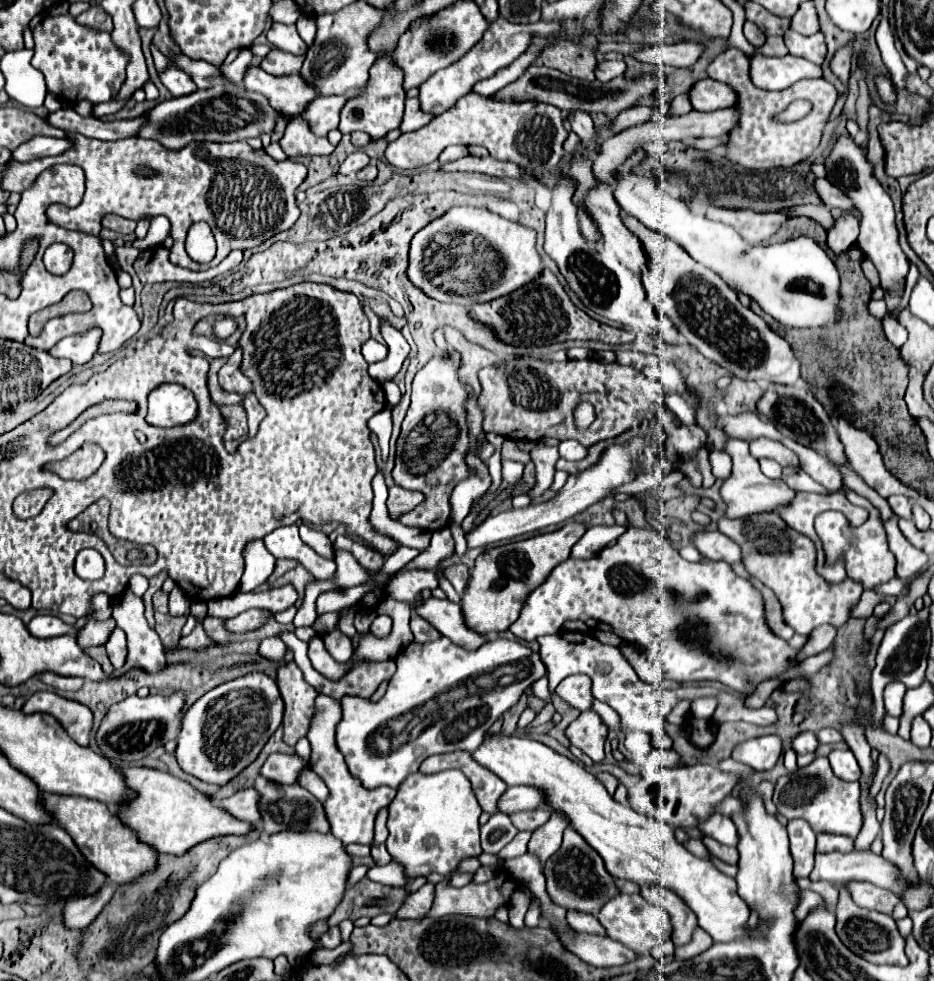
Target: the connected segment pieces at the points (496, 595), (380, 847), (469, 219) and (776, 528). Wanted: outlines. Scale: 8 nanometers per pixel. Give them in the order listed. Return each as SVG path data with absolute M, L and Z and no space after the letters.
M568 522L566 526L554 532L538 534L520 542L510 542L506 546L490 548L484 554L480 554L476 558L476 566L470 574L470 582L462 596L462 612L468 628L484 636L508 630L510 624L516 622L520 608L526 596L532 592L532 588L540 586L554 570L554 566L558 566L570 556L572 546L582 538L586 528L588 526L582 522Z
M372 844L372 858L374 858L374 862L376 862L378 866L390 864L390 860L392 860L392 856L388 854L388 850L386 850L384 844Z
M452 208L444 216L432 220L416 232L408 252L408 280L426 296L438 302L456 302L472 306L476 302L490 302L534 280L542 270L540 254L536 252L536 232L518 222L500 218L482 208Z
M760 512L748 518L720 518L718 530L734 540L744 552L744 568L750 576L768 586L782 606L784 622L796 634L808 634L816 626L832 624L842 626L852 612L852 606L860 600L864 588L856 580L842 580L840 584L828 584L816 572L816 546L800 532L784 524L776 512Z

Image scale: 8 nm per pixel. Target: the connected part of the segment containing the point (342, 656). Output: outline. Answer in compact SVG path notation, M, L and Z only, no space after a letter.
M332 630L324 636L324 644L326 644L326 650L332 654L334 660L338 662L348 662L354 648L352 648L352 642L348 636L344 636L340 630Z

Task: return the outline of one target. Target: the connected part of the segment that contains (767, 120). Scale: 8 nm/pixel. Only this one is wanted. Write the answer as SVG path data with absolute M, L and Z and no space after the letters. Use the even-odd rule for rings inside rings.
M728 50L724 56L718 56L708 66L706 74L712 80L728 84L738 94L738 102L736 102L738 124L728 134L724 156L728 162L740 164L750 172L764 172L770 168L788 168L788 166L794 166L796 162L810 158L820 144L822 130L826 126L830 110L838 100L836 88L826 80L800 80L782 92L766 92L756 88L748 80L748 58L740 50ZM800 98L812 104L810 116L804 116L796 122L778 122L776 116L784 112L784 108L788 108L792 100L800 100Z

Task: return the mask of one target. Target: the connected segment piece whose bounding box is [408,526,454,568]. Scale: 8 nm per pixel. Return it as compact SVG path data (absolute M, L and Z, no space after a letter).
M446 526L432 534L430 548L424 550L418 558L414 558L414 562L410 562L408 568L424 568L428 566L428 562L440 562L444 558L450 558L452 554L454 554L454 542L452 536L448 536L448 526Z

